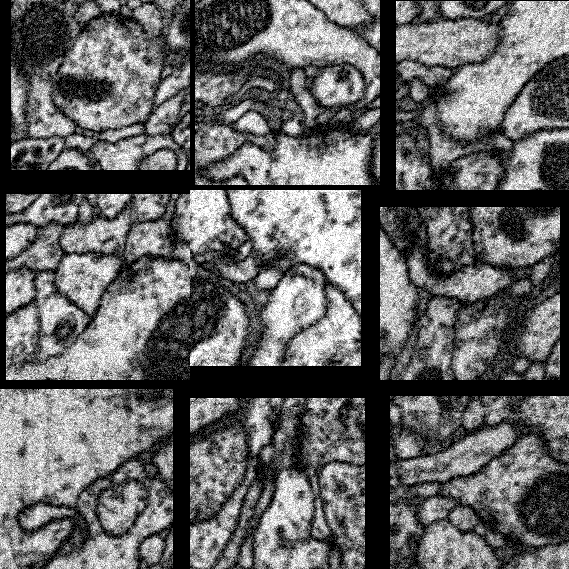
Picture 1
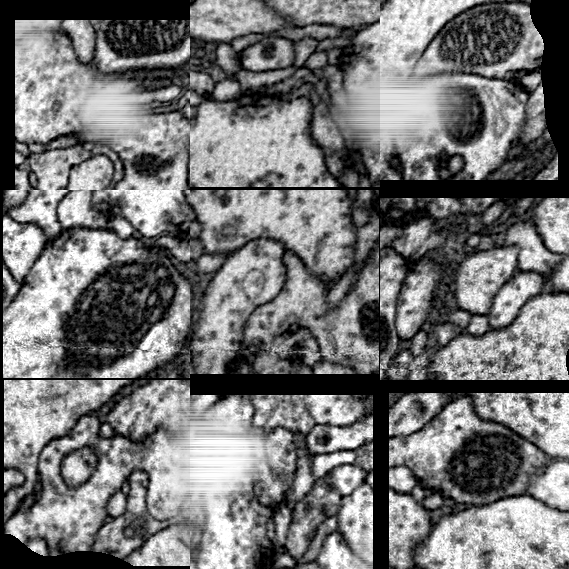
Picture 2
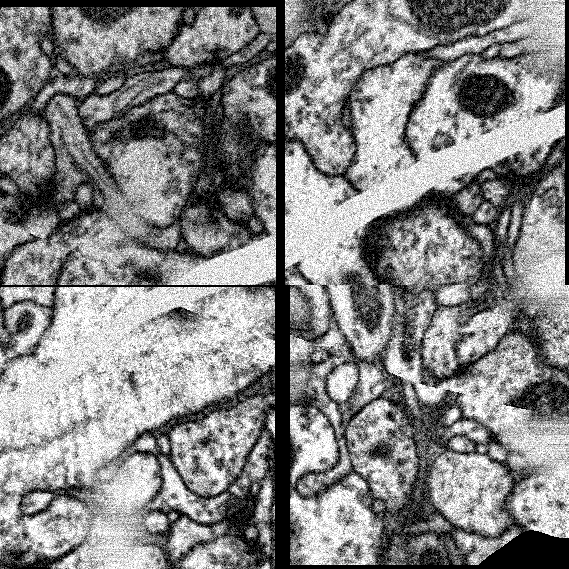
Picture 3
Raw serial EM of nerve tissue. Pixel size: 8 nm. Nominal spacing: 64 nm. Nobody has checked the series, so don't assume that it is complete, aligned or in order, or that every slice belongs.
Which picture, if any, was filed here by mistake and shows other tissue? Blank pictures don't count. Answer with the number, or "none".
none

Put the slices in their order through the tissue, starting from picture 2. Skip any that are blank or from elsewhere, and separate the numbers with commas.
2, 1, 3

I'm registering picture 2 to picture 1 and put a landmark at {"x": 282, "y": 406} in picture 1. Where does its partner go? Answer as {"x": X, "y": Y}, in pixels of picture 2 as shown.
{"x": 232, "y": 350}

